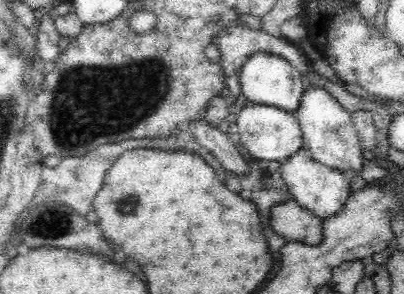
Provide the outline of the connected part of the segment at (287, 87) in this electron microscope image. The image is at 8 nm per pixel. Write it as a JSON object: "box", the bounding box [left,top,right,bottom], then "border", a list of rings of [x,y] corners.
{"box":[239,52,305,112],"border":[[[254,52],[242,64],[239,72],[241,96],[246,96],[249,104],[275,106],[285,111],[295,112],[305,91],[303,77],[286,59],[267,52]]]}

